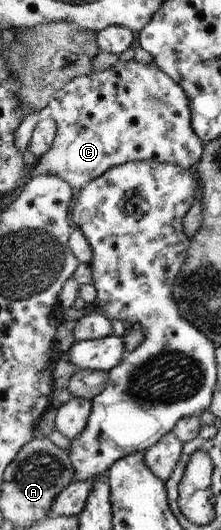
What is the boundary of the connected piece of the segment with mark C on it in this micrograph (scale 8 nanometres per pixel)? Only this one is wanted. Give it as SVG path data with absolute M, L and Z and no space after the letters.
M120 60L109 69L94 71L89 76L79 76L52 98L46 113L57 124L57 137L51 149L33 163L29 178L41 173L59 175L71 187L75 187L76 193L93 179L102 177L111 167L129 161L152 160L194 169L205 153L205 144L194 131L189 97L181 84L175 83L154 64Z

